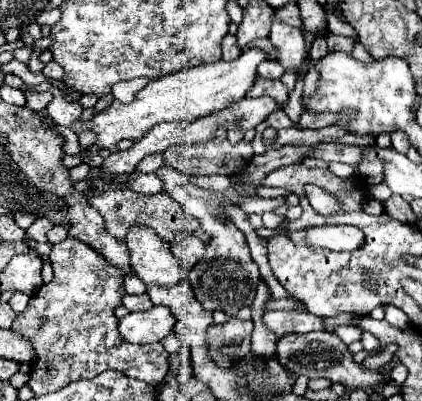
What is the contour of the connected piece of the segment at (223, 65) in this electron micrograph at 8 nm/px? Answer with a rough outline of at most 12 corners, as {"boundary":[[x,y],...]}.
{"boundary":[[242,51],[150,81],[74,133],[100,149],[158,123],[192,123],[244,99],[268,61]]}

